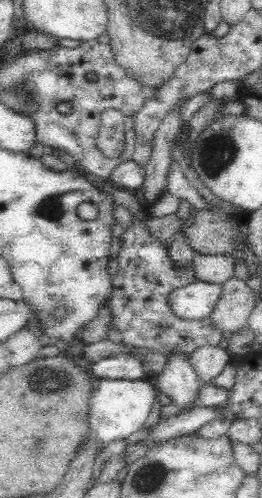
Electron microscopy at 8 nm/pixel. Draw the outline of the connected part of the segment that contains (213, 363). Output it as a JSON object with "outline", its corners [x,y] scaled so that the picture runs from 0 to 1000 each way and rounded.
{"outline":[[[775,693],[721,709],[721,725],[752,749],[752,759],[794,771],[874,727],[878,707],[847,693]]]}

